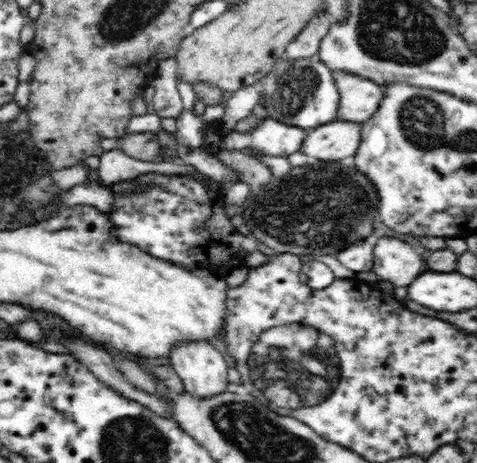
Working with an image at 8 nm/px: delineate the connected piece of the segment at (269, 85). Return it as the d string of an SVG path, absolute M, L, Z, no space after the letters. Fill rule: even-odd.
M318 58L279 59L277 66L259 83L260 104L270 119L289 126L312 130L336 118L338 88L332 71Z

